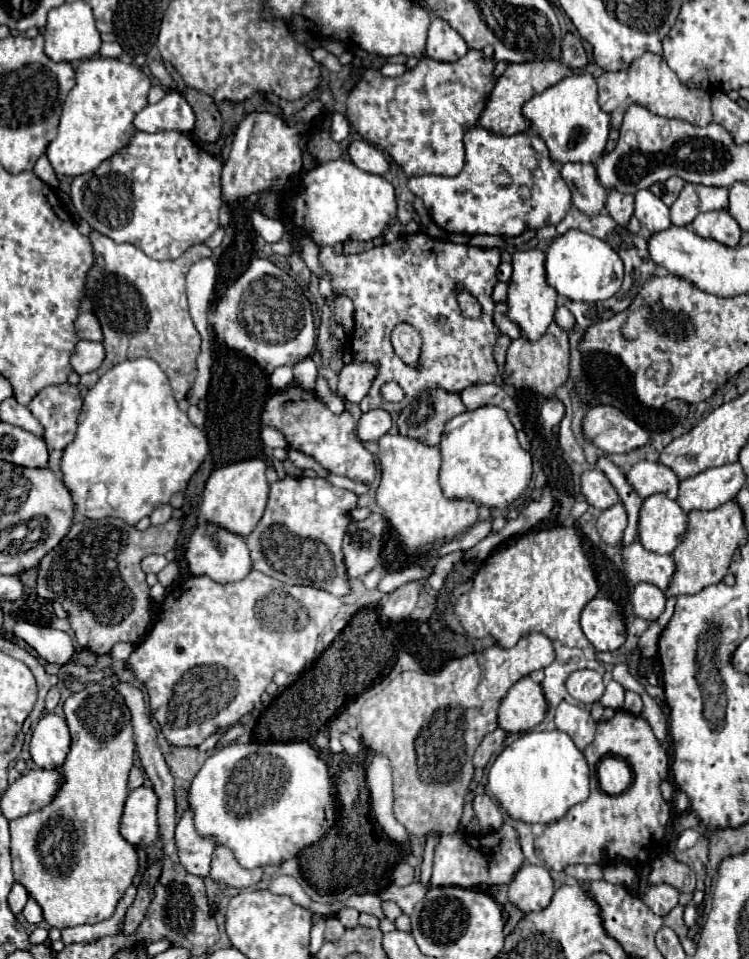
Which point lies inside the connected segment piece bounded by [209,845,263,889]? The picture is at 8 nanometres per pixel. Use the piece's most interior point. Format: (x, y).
(224, 868)

